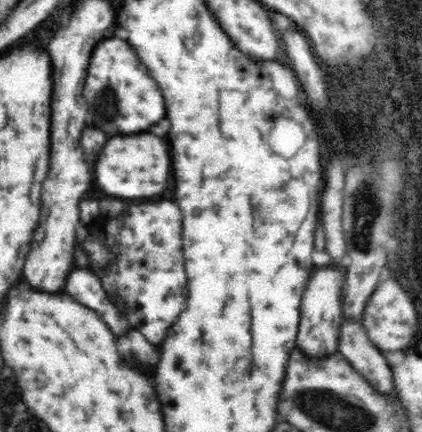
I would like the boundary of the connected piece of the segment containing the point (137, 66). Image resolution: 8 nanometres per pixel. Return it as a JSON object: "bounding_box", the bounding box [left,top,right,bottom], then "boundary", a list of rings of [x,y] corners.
{"bounding_box":[83,37,164,133],"boundary":[[[122,37],[98,41],[92,47],[85,75],[83,98],[90,105],[87,109],[88,125],[106,133],[144,133],[160,119],[164,119],[164,97],[154,79],[150,79],[142,60],[134,48]]]}

